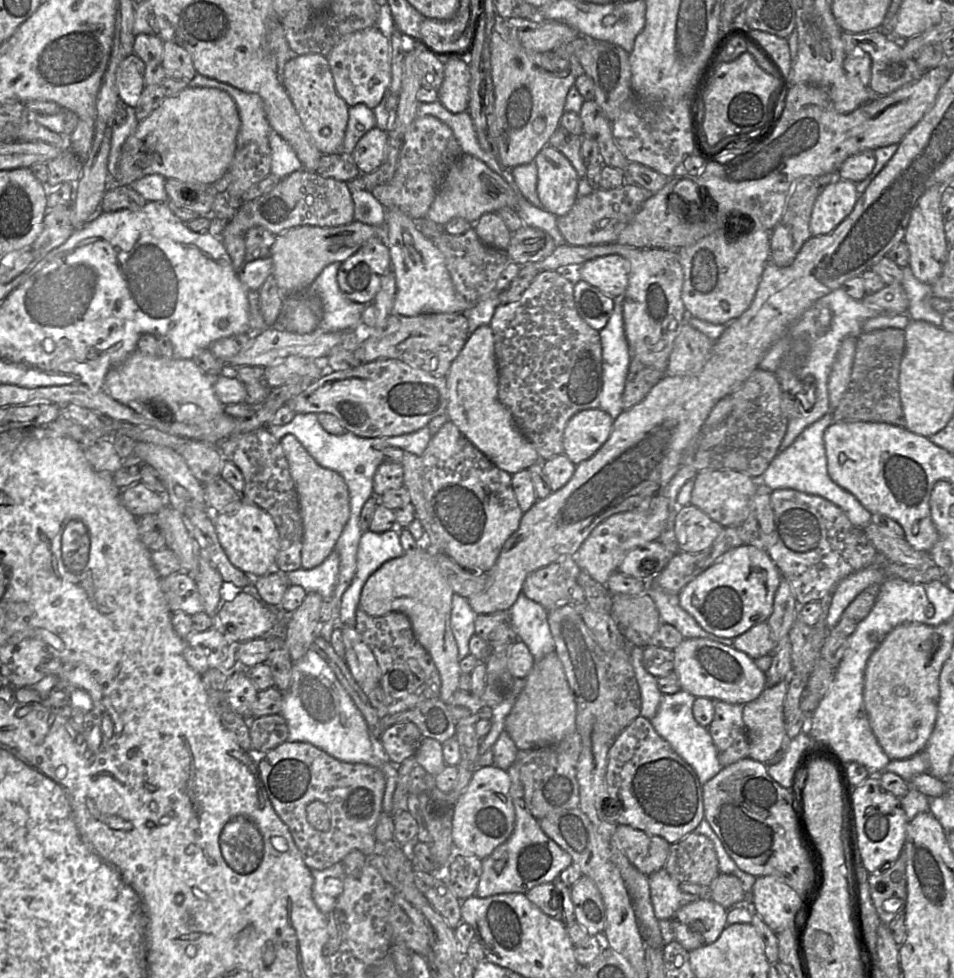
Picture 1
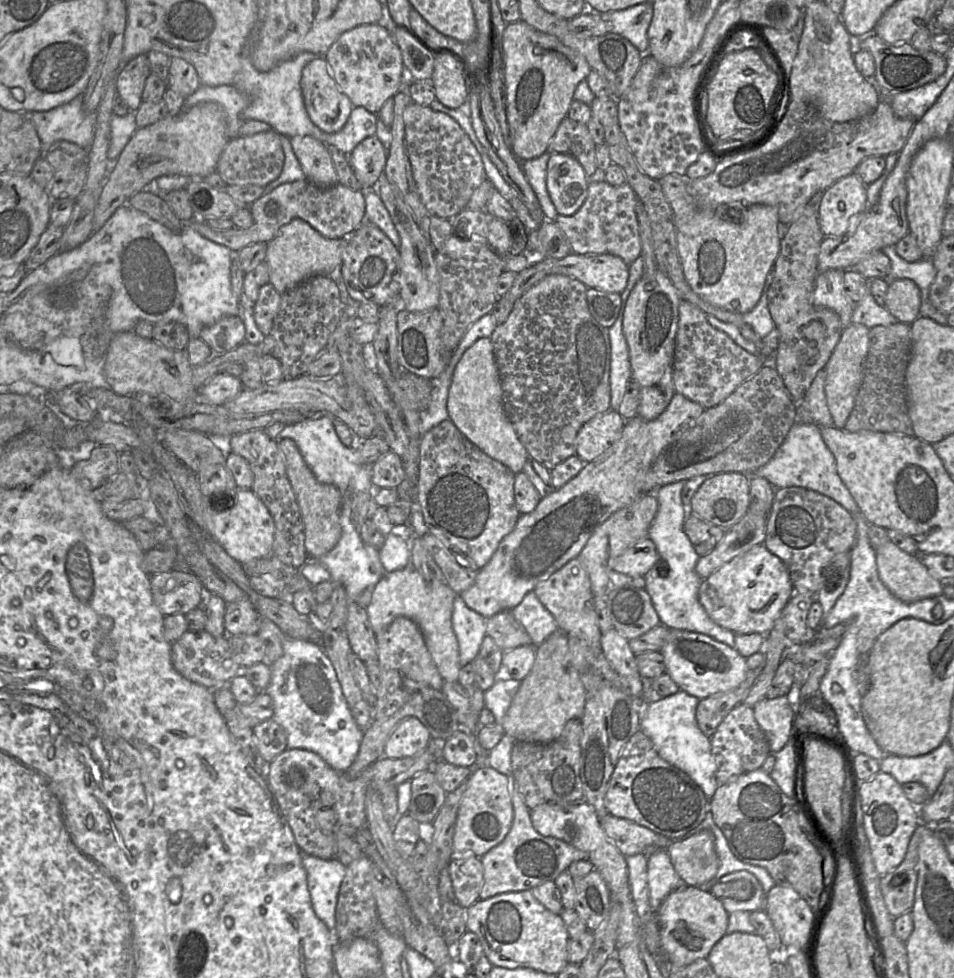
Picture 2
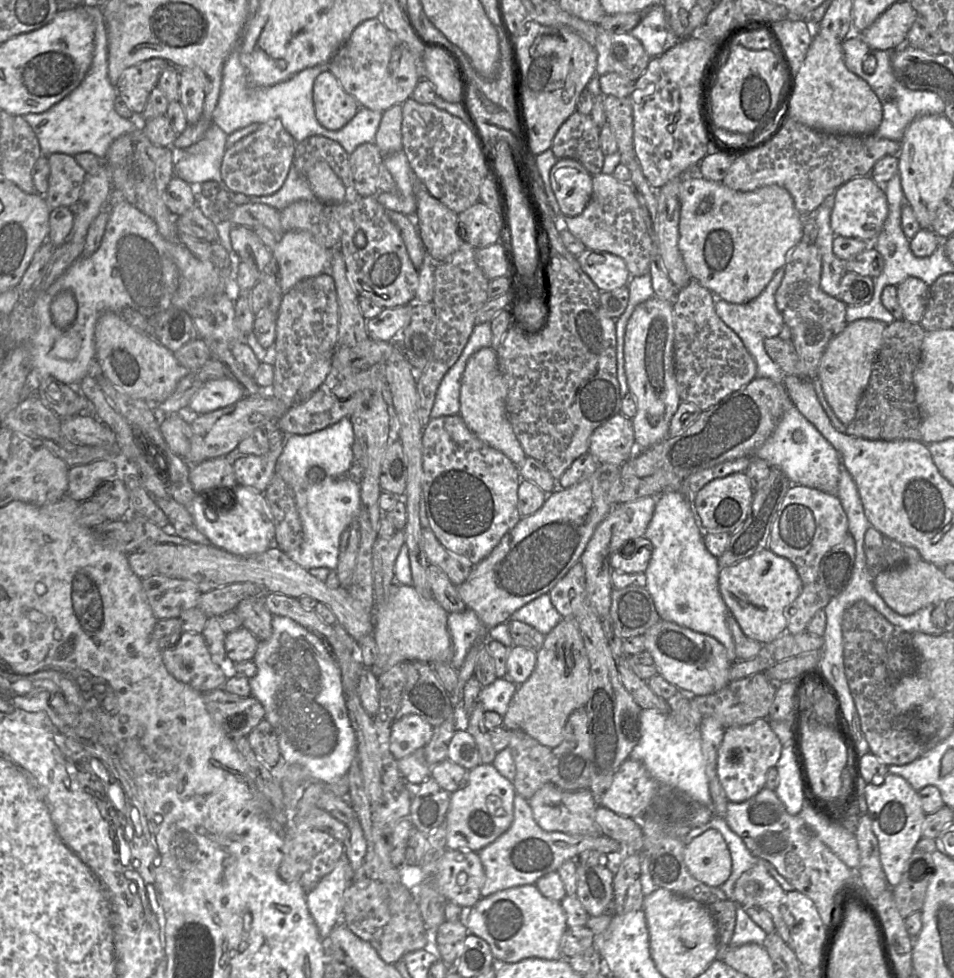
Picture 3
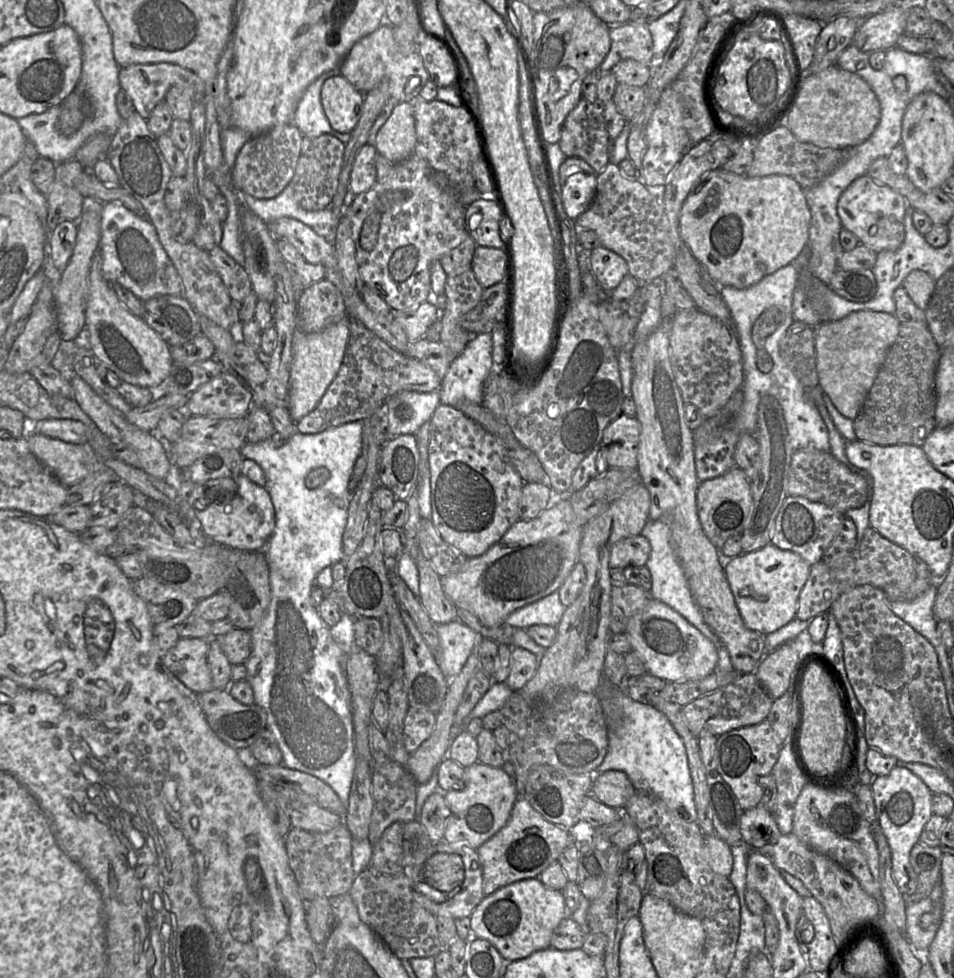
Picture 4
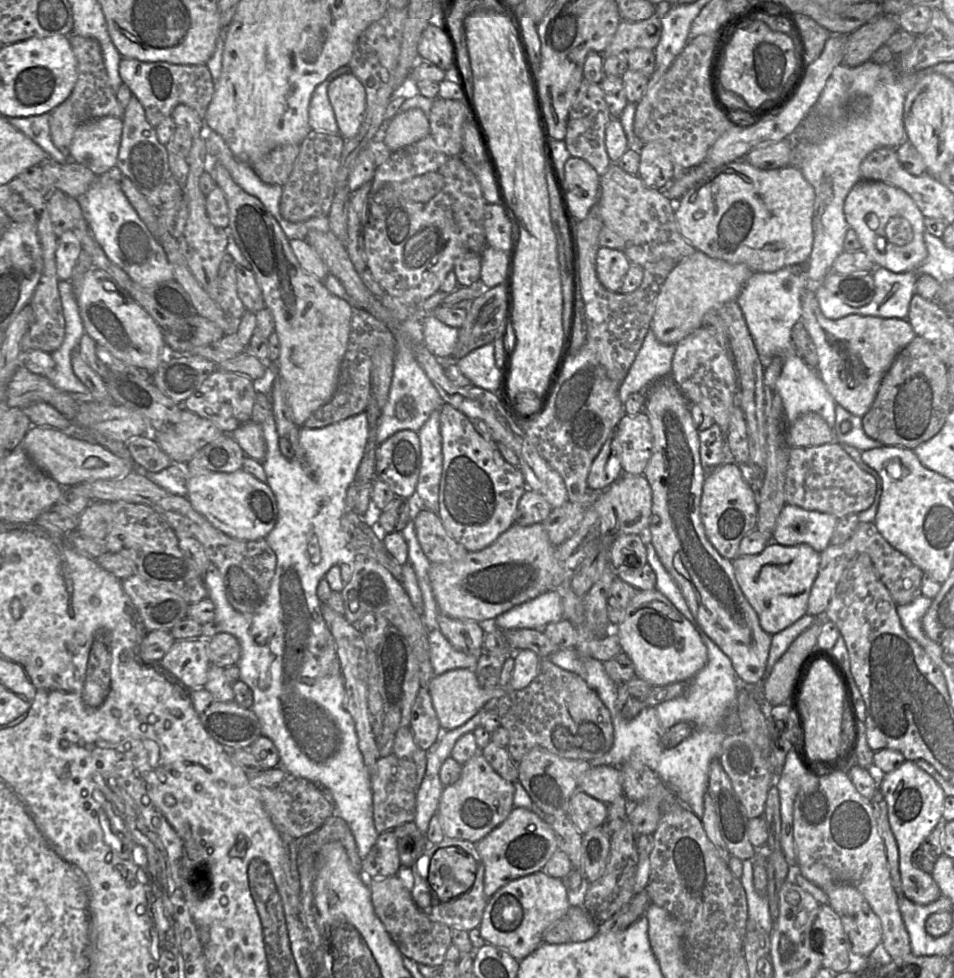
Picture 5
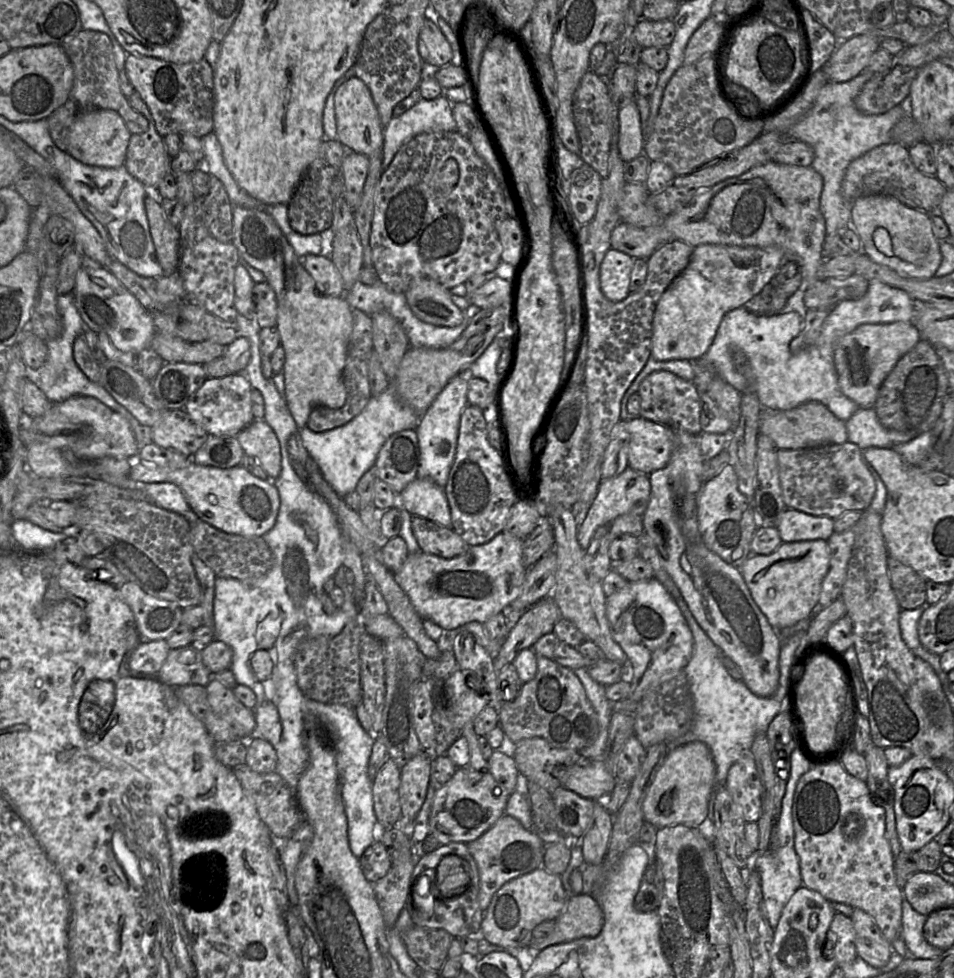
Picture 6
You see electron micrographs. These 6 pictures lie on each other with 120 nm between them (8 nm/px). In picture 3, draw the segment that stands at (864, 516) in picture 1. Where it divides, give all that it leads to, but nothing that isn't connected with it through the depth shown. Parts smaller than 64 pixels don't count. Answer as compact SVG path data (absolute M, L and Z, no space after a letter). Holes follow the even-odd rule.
M794 404L784 413L773 434L756 450L753 456L766 461L770 467L775 467L782 471L792 485L815 488L837 496L840 456L815 426L799 412ZM796 430L804 434L804 442L797 443L793 440L793 433Z

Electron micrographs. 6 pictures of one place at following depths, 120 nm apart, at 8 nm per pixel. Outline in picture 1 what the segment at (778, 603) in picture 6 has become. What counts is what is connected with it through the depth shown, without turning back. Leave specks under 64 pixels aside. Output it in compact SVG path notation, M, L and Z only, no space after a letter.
M742 545L725 552L679 593L679 605L707 632L734 639L754 625L767 622L782 575L766 550Z

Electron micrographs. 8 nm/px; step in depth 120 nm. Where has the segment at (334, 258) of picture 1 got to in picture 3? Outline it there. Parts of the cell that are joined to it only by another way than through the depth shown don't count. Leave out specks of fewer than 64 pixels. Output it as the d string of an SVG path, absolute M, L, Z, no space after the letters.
M302 230L284 232L271 251L278 265L279 285L283 293L306 278L329 272L332 263L332 250L318 244L308 232Z

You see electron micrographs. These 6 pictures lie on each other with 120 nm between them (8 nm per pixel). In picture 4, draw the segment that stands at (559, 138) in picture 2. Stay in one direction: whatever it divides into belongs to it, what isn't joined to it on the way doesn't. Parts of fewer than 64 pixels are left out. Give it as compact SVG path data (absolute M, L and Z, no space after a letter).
M581 97L578 104L566 117L559 145L567 157L578 157L586 161L599 174L610 162L610 143L604 119L605 104L596 101L589 101Z

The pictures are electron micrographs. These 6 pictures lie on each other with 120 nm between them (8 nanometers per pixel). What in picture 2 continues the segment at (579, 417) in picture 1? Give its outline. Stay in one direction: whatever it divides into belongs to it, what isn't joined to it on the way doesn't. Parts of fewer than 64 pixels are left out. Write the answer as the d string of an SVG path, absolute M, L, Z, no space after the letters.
M609 410L586 422L576 436L576 455L589 463L602 455L622 434L626 420Z

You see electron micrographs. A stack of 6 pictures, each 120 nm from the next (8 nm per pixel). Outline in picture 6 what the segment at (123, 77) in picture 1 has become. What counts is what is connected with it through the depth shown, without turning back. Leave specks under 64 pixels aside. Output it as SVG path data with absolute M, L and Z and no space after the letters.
M127 54L125 72L135 91L146 103L161 137L170 133L189 133L203 138L213 132L214 72L205 58L198 62L175 64L154 57Z

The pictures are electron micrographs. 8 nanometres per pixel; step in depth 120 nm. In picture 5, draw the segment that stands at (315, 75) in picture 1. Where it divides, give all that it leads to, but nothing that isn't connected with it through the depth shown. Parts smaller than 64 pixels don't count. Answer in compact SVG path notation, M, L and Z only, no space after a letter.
M349 73L336 78L327 90L340 135L344 140L355 137L366 109L366 93L363 85Z

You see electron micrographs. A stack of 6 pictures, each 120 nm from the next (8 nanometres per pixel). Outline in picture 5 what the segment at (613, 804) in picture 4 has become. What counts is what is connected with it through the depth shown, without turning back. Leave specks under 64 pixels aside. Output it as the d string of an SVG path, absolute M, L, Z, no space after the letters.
M613 765L590 767L582 777L579 790L604 804L610 804L623 794L619 767Z

